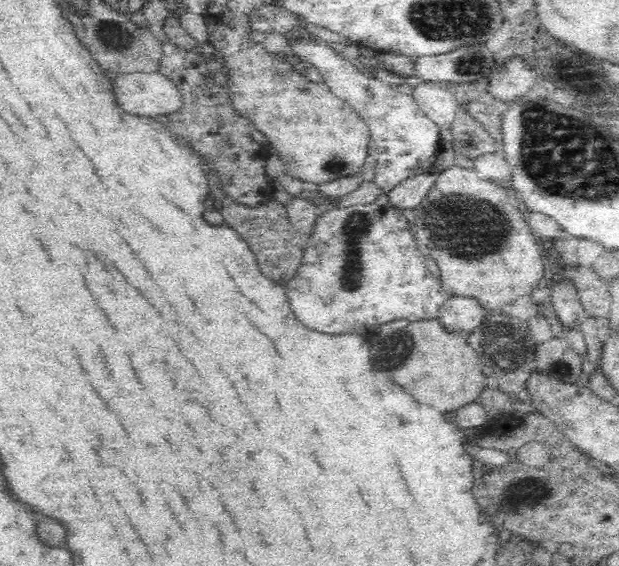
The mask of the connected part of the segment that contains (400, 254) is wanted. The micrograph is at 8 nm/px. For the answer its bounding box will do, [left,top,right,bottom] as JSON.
[287,202,445,333]

